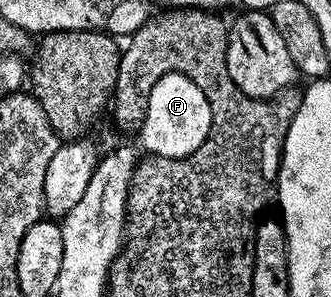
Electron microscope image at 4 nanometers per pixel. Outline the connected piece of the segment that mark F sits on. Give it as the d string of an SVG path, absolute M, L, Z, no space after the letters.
M168 73L155 83L155 87L151 87L145 118L139 122L141 145L146 154L154 157L186 157L209 138L212 122L211 103L207 103L207 95L203 95L203 91L199 91L187 75Z

